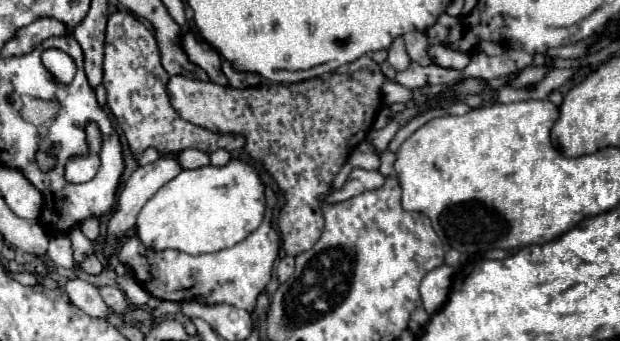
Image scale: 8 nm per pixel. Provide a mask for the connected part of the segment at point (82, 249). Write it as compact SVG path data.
M72 227L68 231L68 237L72 241L72 249L74 249L74 259L80 261L82 257L90 255L92 253L92 241L84 237L84 233L80 231L80 227Z

